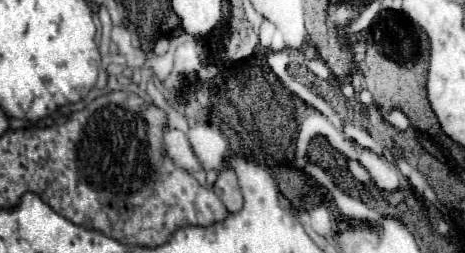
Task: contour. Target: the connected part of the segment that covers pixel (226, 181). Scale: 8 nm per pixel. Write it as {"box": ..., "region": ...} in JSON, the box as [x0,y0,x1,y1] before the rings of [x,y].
{"box":[214,168,242,212],"region":[[[224,168],[218,174],[218,180],[214,184],[214,192],[222,198],[224,206],[228,208],[228,212],[238,212],[242,208],[242,192],[236,180],[236,174],[232,168]]]}

